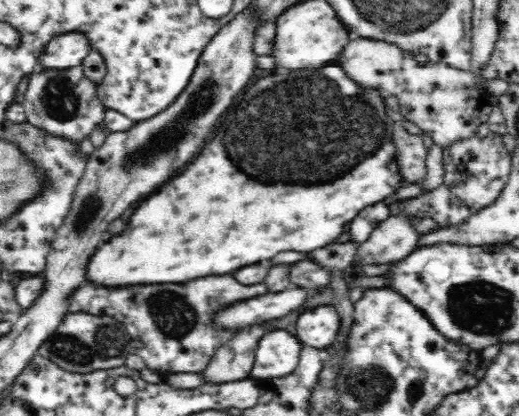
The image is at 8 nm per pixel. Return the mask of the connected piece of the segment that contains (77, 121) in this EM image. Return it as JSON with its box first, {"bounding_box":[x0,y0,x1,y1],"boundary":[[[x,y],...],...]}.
{"bounding_box":[21,64,107,143],"boundary":[[[81,64],[65,69],[43,68],[40,72],[31,73],[23,96],[21,103],[26,114],[26,124],[78,143],[103,122],[107,109],[97,94],[97,84],[85,77]]]}

